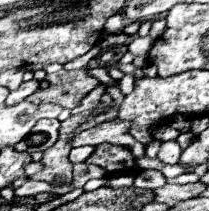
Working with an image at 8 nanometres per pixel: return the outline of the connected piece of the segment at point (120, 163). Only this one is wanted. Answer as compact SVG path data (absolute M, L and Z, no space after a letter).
M102 143L94 147L94 153L86 159L86 163L104 167L108 173L122 173L134 167L134 155L130 153L128 147Z

